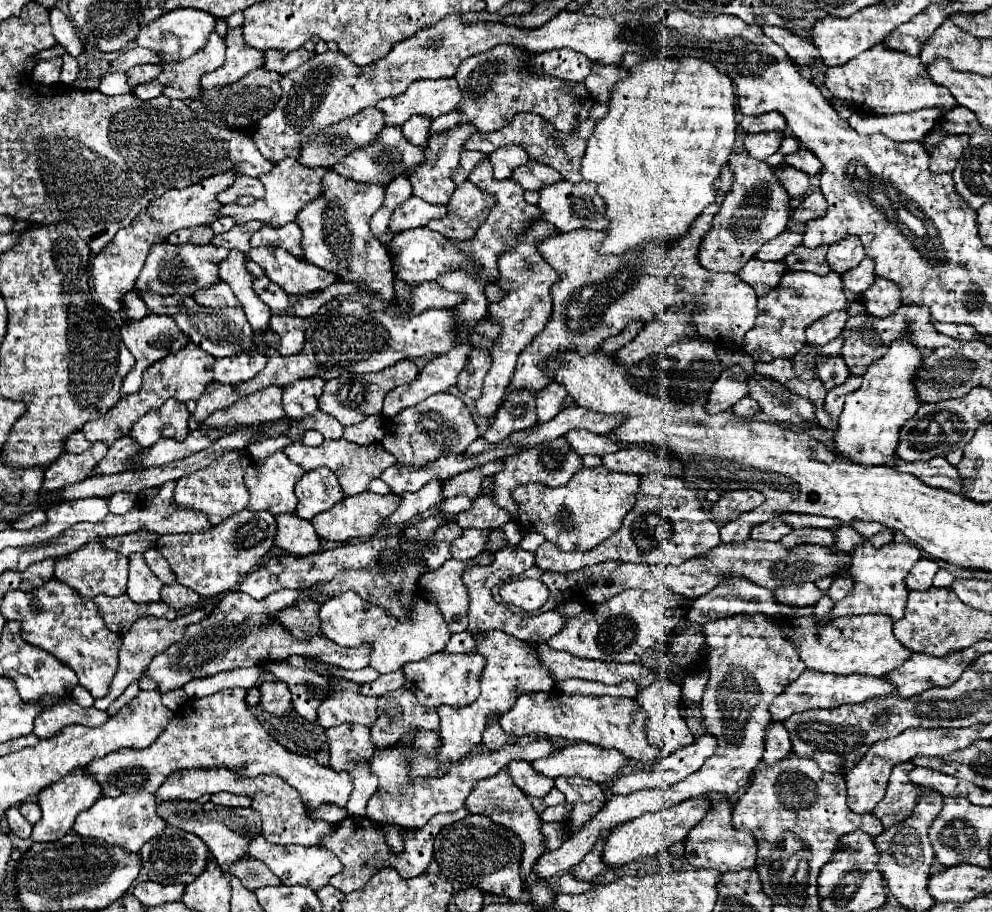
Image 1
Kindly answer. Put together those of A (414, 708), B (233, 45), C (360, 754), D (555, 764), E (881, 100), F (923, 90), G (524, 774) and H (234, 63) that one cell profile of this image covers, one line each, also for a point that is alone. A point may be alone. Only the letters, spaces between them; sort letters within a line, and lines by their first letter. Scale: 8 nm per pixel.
A
B H
C
D
E F
G

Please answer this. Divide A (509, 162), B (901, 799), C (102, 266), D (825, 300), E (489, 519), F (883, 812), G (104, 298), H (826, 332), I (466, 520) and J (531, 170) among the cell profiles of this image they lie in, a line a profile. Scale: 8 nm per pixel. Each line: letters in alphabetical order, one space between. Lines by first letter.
A
B F
C G
D
E I
H
J

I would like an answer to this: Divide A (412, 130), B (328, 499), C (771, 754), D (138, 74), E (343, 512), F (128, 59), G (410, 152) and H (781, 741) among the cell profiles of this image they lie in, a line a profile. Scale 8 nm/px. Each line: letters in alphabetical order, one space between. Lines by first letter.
A
B
C H
D
E
F
G

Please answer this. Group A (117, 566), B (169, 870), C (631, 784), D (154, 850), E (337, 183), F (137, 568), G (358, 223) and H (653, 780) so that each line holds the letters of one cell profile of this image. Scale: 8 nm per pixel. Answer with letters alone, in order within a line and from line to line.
A
B D
C H
E G
F

